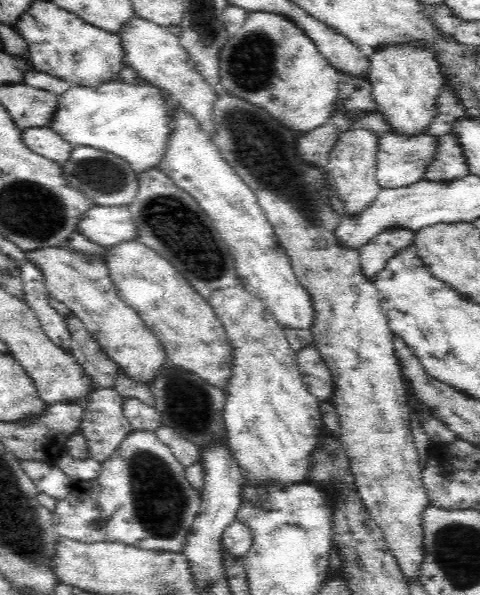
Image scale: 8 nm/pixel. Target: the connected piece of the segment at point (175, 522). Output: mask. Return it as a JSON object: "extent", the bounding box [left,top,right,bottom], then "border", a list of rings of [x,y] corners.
{"extent":[53,433,202,552],"border":[[[133,433],[104,463],[102,473],[92,480],[79,480],[65,500],[57,501],[53,528],[58,534],[78,541],[113,541],[144,549],[184,552],[200,508],[202,490],[194,488],[186,477],[186,466],[160,441],[157,435]]]}

